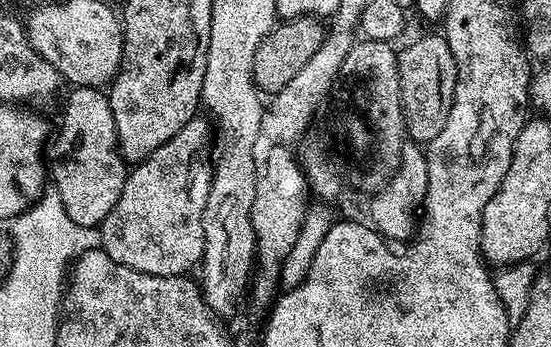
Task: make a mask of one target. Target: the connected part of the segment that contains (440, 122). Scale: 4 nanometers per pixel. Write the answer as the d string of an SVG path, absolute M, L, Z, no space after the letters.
M442 33L427 34L398 51L399 79L403 89L403 115L407 117L407 138L415 144L426 144L445 128L457 80L457 64Z

